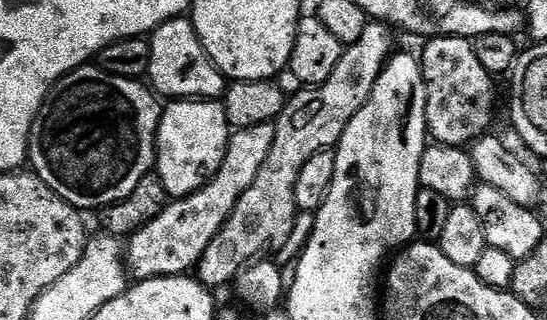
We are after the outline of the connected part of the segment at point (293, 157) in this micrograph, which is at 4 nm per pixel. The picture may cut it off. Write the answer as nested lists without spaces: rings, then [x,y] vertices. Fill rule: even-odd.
[[[369,22],[365,26],[365,34],[361,34],[357,42],[344,47],[337,70],[333,70],[326,82],[304,87],[299,90],[303,92],[288,99],[274,123],[273,150],[269,150],[265,166],[257,170],[253,186],[241,194],[233,214],[229,214],[225,226],[217,238],[209,242],[209,250],[205,250],[199,259],[197,278],[205,287],[220,290],[227,283],[228,287],[248,264],[258,261],[266,253],[263,252],[266,248],[272,248],[275,254],[281,252],[293,233],[297,215],[297,174],[301,174],[301,166],[305,166],[313,154],[334,149],[343,137],[347,123],[357,115],[361,106],[365,106],[369,94],[373,94],[373,86],[377,86],[377,78],[393,55],[391,35],[392,29],[386,23]]]

